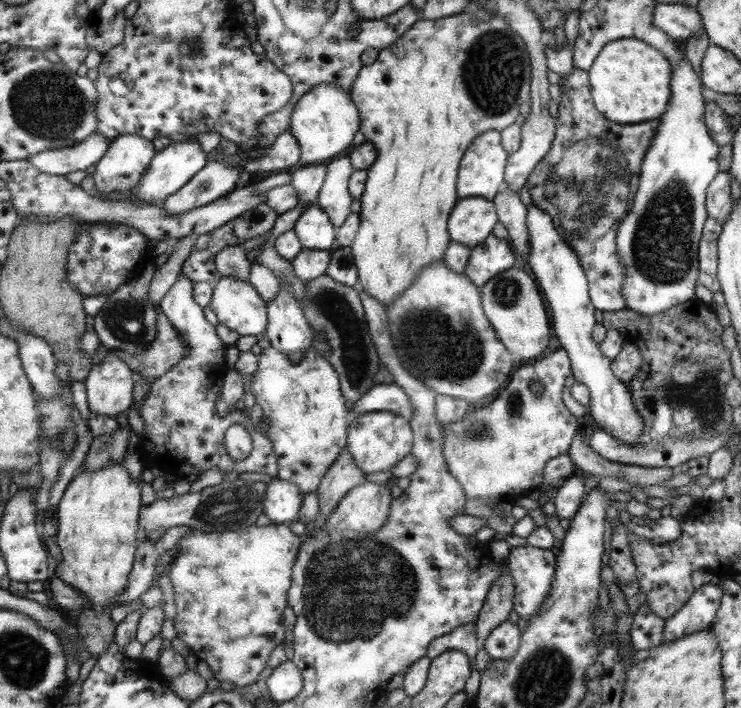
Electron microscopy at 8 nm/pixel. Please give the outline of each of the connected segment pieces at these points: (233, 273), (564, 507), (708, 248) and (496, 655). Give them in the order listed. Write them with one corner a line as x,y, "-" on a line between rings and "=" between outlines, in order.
231,244
215,256
215,265
221,278
238,278
247,282
252,268
247,251
241,245
=
572,475
561,481
554,490
555,513
557,518
571,519
579,510
584,500
583,476
=
710,217
706,221
705,233
701,240
701,276
699,280
702,286
706,286
712,293
722,290
717,278
717,266
719,265
719,241
724,226
715,218
=
506,619
487,634
481,646
496,660
509,659
520,646
521,634
518,625

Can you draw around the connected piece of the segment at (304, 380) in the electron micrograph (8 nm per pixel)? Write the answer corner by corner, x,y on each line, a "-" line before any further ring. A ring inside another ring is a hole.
270,347
262,350
258,356
258,370
252,380
252,389
255,402
263,408
263,416
266,417
269,427
265,436
273,443
274,454
279,459
279,466
276,478
288,482
297,483
303,493
317,492
320,488
325,474
332,468
334,462
341,456
346,448
346,420
345,396
340,392
340,376
336,368
329,360
317,353
317,350
310,348
306,357
300,363
294,363
289,356
285,356
280,350

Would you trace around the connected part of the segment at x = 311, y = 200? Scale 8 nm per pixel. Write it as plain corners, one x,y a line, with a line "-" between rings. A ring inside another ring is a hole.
327,163
309,168
293,168
288,170
292,175
291,185
296,189
299,196
299,204
316,204
321,186
324,184

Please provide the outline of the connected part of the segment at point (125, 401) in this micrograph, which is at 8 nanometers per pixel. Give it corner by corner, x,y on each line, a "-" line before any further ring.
118,352
108,354
99,365
94,366
84,383
89,409
95,414
116,418
120,412
127,412
134,405
133,390
136,378
134,372
130,371
129,364
126,364
126,360
123,360

